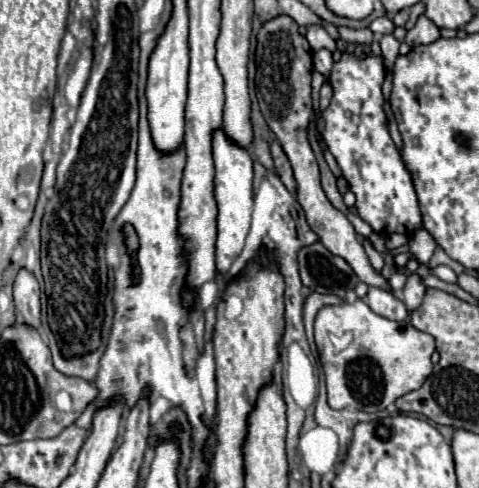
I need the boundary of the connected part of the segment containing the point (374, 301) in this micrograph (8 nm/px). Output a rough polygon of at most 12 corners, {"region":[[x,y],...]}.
{"region":[[370,288],[366,302],[388,320],[406,320],[408,310],[390,290]]}

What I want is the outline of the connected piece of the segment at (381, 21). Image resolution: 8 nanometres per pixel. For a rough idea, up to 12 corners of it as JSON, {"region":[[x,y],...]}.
{"region":[[386,16],[372,20],[374,34],[390,34],[394,24]]}

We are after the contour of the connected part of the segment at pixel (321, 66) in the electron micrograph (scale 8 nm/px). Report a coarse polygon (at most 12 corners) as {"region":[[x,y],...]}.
{"region":[[327,49],[313,53],[313,70],[330,77],[334,61]]}

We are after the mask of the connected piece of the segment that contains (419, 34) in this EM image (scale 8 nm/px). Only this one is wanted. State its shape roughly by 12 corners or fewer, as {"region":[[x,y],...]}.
{"region":[[422,14],[406,34],[408,46],[432,44],[440,30]]}

